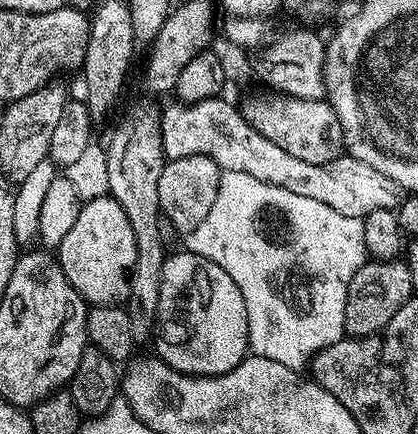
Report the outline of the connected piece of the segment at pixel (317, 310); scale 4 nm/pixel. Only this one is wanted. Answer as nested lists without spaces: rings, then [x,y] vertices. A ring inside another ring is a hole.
[[[223,171],[214,207],[210,207],[206,219],[194,231],[183,234],[182,245],[187,252],[218,263],[234,279],[238,291],[242,291],[242,299],[246,299],[249,350],[257,357],[274,359],[274,363],[300,371],[319,349],[330,347],[346,336],[344,316],[350,279],[354,279],[366,260],[363,226],[361,218],[338,215],[334,207],[326,207],[318,199],[294,195],[294,191],[267,185],[254,179],[254,175],[242,175],[242,171]]]

